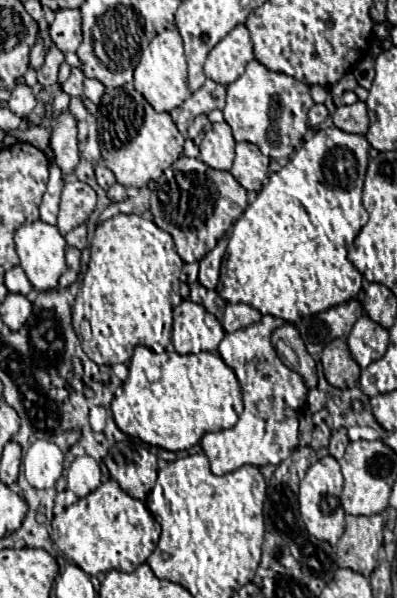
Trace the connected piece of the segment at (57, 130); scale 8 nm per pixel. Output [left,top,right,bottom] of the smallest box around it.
[51,111,79,177]

